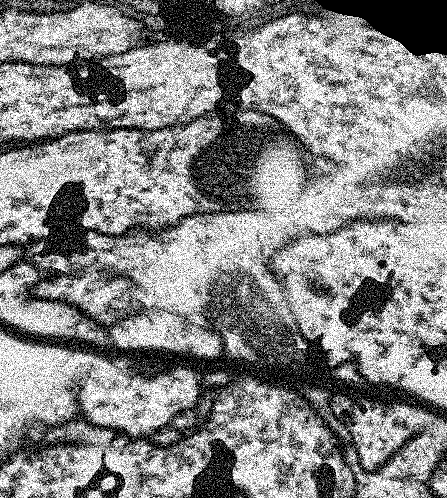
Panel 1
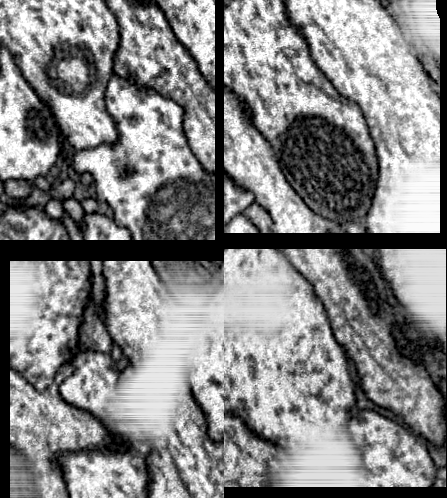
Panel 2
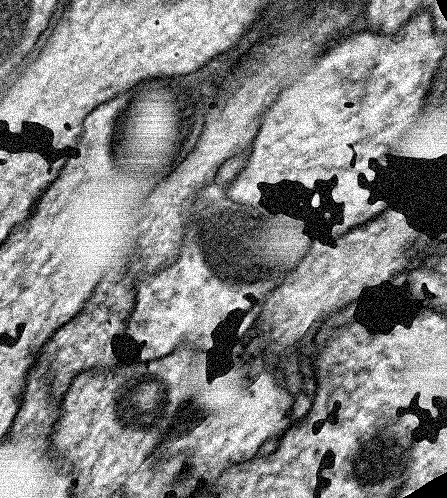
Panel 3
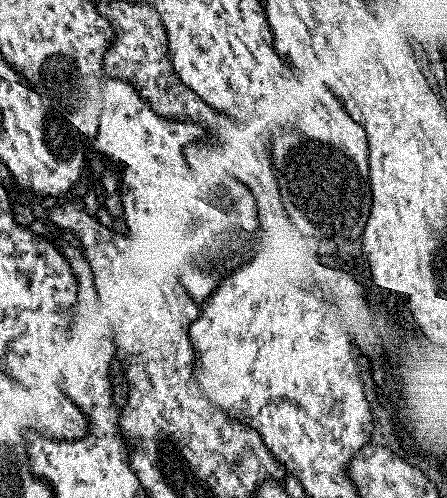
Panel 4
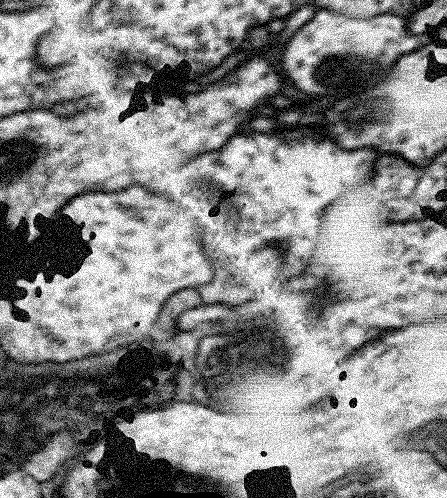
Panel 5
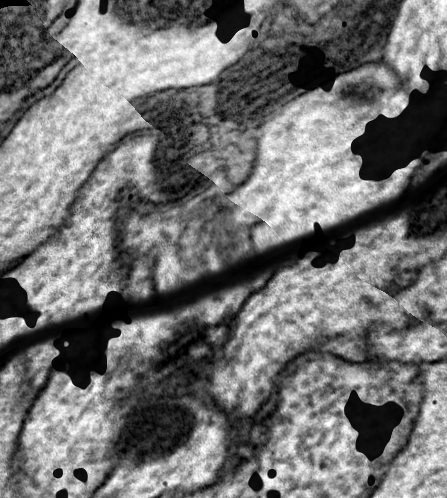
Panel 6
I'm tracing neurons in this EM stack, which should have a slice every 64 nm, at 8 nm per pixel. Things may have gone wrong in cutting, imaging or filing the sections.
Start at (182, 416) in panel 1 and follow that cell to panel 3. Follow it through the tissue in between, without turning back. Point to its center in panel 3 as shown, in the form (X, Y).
(293, 379)

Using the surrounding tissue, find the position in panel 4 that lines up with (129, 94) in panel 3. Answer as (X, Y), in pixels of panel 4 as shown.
(367, 181)

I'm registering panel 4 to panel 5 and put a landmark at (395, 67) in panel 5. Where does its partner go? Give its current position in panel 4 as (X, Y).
(13, 59)

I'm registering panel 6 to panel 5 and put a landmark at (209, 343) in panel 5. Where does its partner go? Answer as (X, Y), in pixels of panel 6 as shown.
(203, 144)

